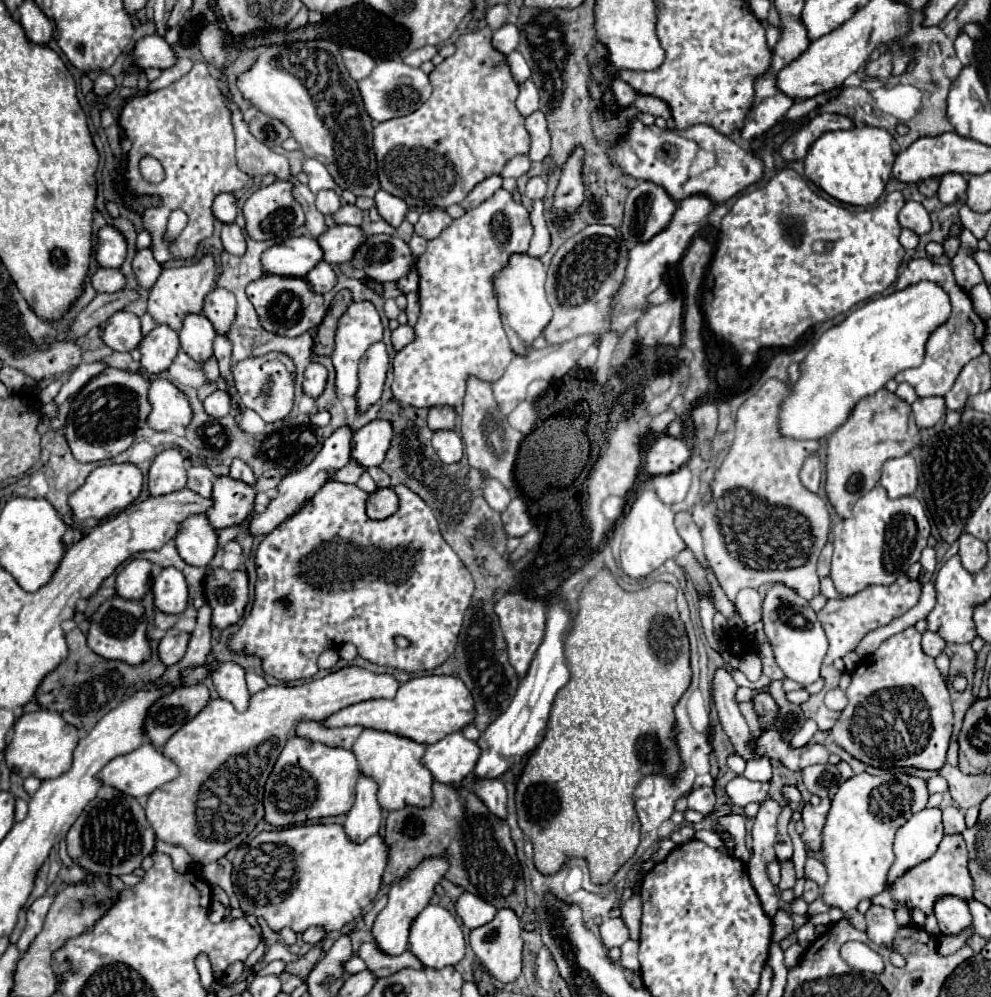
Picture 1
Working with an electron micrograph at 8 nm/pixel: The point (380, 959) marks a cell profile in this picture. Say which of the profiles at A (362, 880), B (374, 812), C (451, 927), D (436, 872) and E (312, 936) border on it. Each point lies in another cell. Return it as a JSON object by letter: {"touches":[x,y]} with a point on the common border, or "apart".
{"A":"apart","B":"apart","C":{"touches":[417,957]},"D":{"touches":[388,953]},"E":"apart"}

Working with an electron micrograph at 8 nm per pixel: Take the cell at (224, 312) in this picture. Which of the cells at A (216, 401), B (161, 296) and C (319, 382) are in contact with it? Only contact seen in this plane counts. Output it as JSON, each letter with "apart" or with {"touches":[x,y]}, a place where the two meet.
{"A":"apart","B":{"touches":[205,297]},"C":"apart"}

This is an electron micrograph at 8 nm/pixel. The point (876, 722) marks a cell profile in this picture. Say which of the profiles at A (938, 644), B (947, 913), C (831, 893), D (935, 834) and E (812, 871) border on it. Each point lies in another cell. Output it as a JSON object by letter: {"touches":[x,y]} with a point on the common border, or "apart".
{"A":{"touches":[922,648]},"B":"apart","C":{"touches":[894,767]},"D":"apart","E":"apart"}

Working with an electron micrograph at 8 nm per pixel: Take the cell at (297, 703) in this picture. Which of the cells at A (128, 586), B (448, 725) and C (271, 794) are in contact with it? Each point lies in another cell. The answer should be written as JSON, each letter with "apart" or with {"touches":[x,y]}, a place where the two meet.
{"A":"apart","B":{"touches":[362,701]},"C":{"touches":[270,774]}}

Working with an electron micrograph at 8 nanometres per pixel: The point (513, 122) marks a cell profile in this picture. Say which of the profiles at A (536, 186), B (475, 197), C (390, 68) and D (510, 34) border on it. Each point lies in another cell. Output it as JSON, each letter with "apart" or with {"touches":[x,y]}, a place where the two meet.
{"A":"apart","B":{"touches":[472,189]},"C":{"touches":[415,109]},"D":{"touches":[495,47]}}

